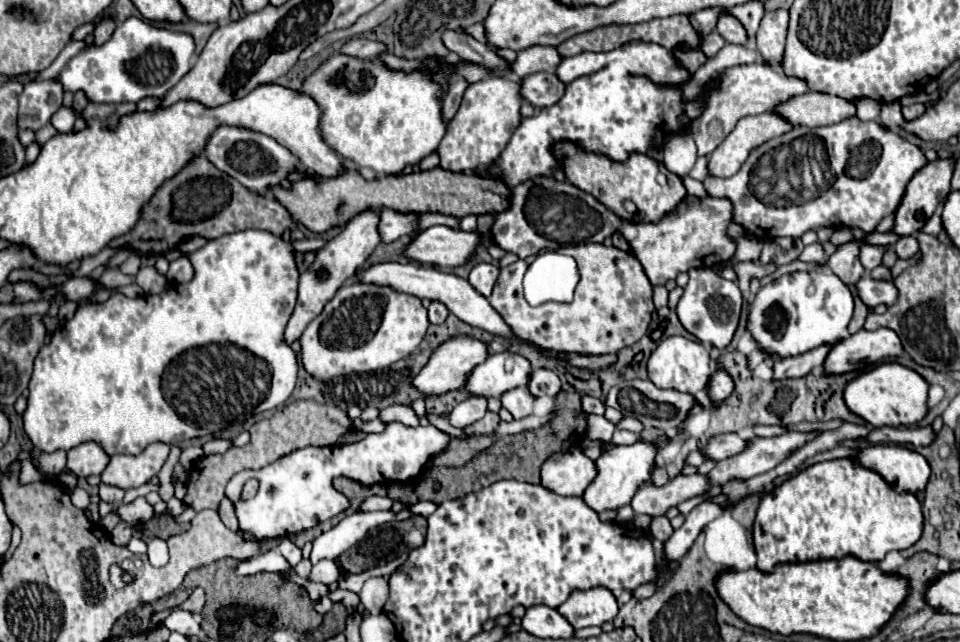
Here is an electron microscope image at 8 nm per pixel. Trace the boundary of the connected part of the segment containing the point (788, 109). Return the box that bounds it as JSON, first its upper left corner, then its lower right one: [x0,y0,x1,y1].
[772,92,856,126]

